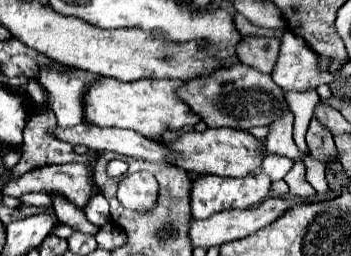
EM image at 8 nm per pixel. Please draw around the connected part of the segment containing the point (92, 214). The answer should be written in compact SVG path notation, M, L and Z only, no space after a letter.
M104 195L92 197L90 203L84 207L84 211L86 211L86 217L98 227L102 227L104 223L110 221L110 206L108 201L104 199Z

